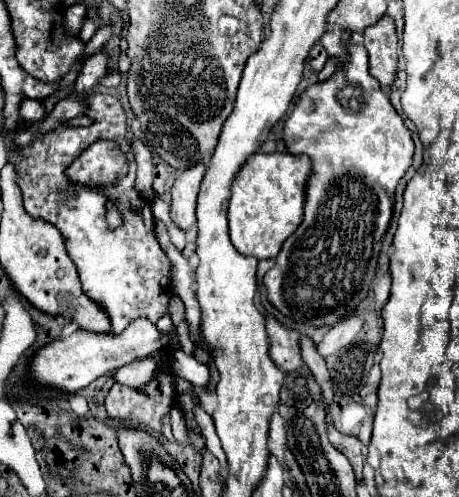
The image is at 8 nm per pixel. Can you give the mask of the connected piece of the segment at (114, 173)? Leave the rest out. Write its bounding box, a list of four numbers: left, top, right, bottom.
[67,141,127,185]

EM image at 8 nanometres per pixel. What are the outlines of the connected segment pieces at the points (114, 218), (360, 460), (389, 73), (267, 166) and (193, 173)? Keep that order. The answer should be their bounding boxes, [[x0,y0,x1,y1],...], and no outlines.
[[105,199,123,229],[327,425,365,481],[363,15,397,85],[229,153,311,259],[171,163,205,231]]

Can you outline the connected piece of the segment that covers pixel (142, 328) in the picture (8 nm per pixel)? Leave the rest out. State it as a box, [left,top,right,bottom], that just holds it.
[31,319,173,393]

